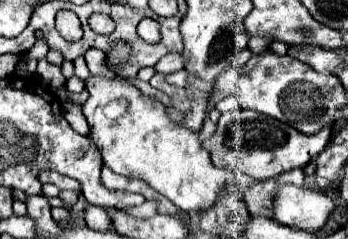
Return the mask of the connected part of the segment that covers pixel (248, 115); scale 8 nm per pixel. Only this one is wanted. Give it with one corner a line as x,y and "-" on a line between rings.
233,110
221,114
217,132
203,142
215,166
225,170
239,170
255,180
267,180
293,168
305,168
329,142
331,126
323,126
317,134
299,134
289,124
273,120
253,110

